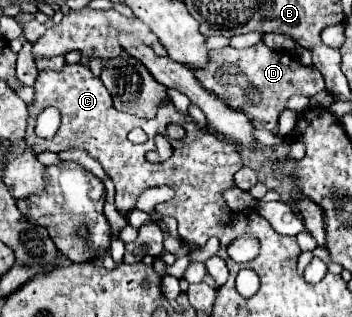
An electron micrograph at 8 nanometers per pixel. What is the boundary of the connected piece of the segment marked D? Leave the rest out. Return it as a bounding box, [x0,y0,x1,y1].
[194,42,324,132]

